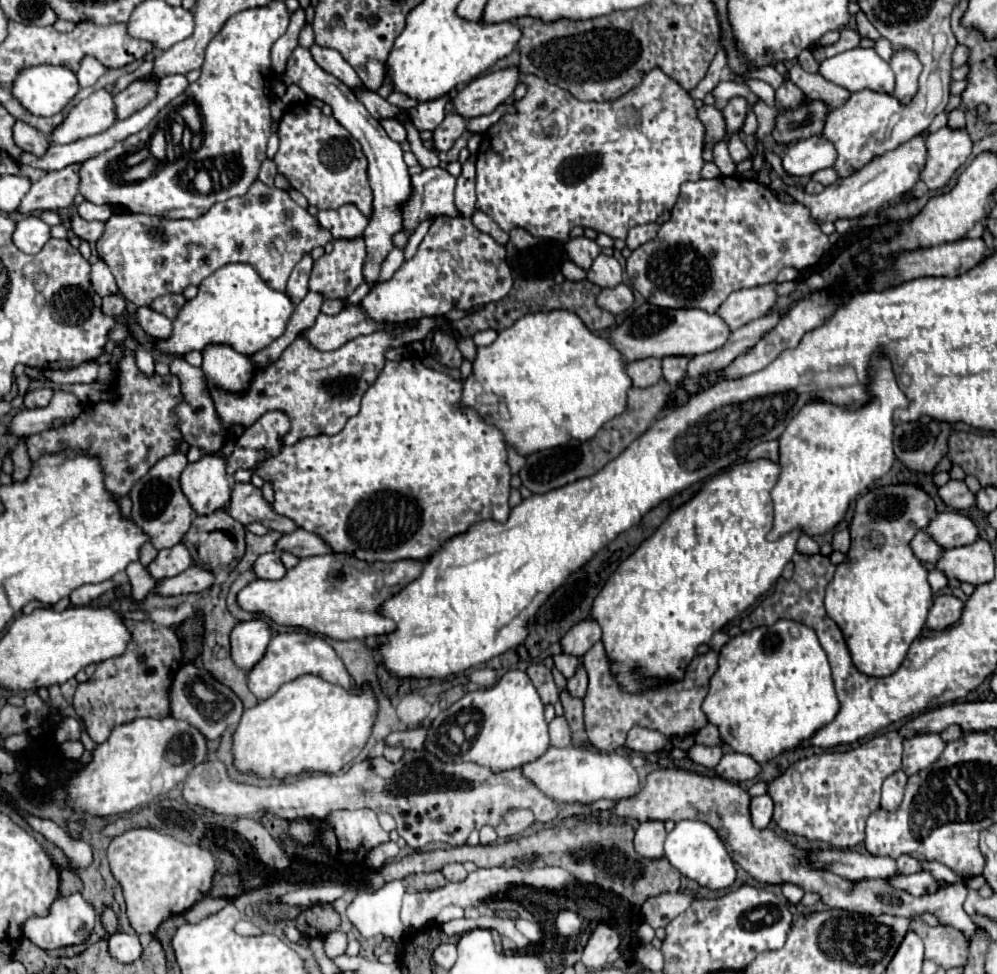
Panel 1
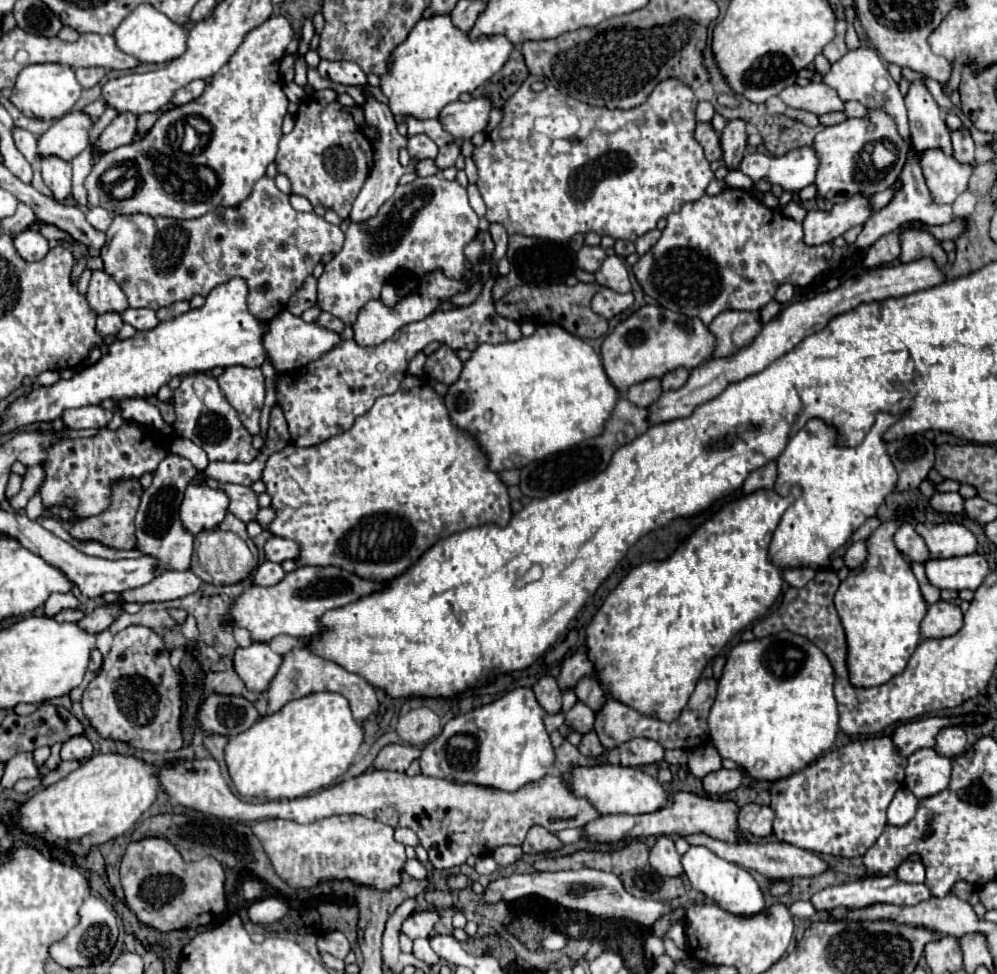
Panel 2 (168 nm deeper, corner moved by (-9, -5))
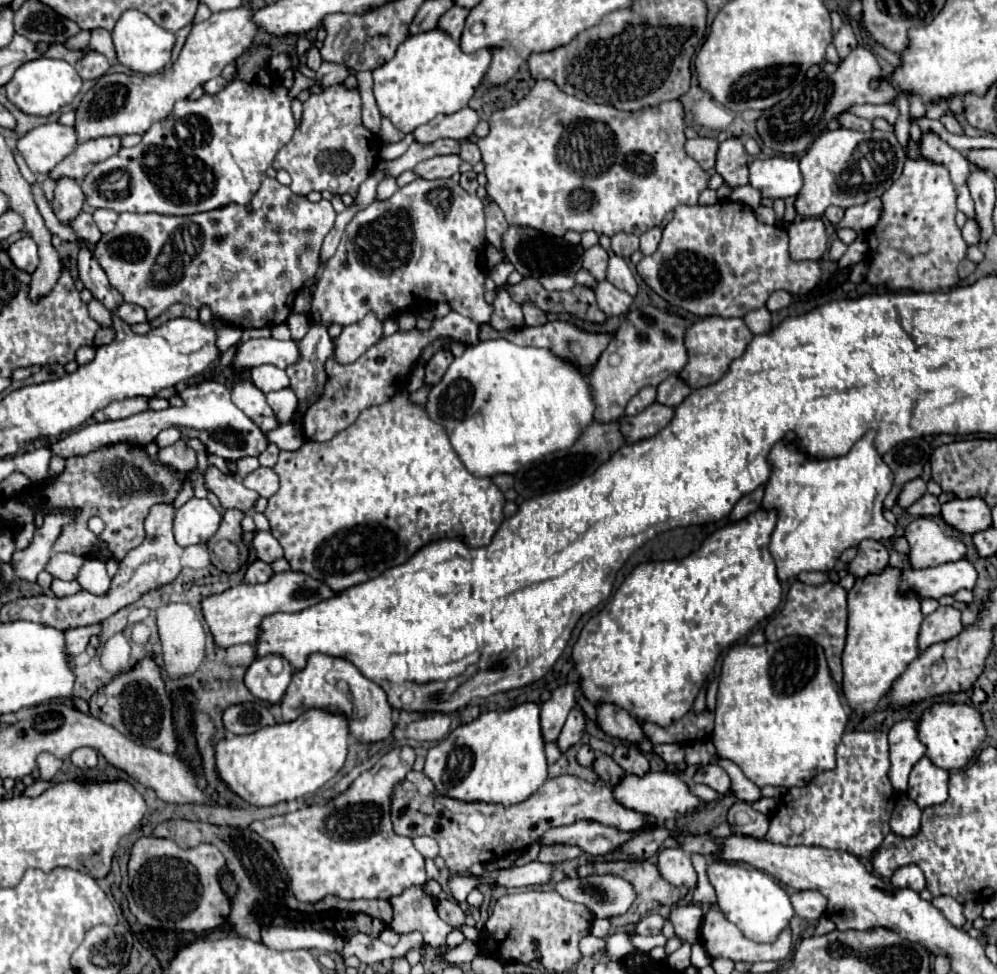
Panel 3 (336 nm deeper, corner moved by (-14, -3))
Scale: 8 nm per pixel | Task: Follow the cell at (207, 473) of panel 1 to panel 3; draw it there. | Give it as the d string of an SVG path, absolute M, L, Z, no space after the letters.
M192 497L174 515L174 539L180 547L206 543L220 527L220 513L208 499Z

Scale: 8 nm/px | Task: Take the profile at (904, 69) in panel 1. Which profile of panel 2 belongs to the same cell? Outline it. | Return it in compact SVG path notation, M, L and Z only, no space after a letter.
M917 79L909 83L909 91L905 95L905 105L909 111L909 127L911 141L917 151L927 151L931 147L943 149L947 155L953 153L949 129L941 119L939 105L927 89L925 79Z

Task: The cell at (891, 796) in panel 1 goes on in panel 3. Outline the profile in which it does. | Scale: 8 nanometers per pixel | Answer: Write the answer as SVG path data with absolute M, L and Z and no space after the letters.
M902 795L894 807L892 819L890 819L890 827L894 835L900 837L912 837L916 835L916 831L920 831L920 807L910 801L906 795Z

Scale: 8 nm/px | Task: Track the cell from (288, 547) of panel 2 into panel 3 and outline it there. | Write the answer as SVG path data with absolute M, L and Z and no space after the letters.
M256 531L252 539L252 547L256 551L256 557L264 563L272 563L284 555L282 545L270 533L264 533L264 531Z

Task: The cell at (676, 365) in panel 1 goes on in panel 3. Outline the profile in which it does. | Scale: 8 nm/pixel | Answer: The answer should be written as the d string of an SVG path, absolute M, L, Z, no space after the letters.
M670 375L668 379L664 379L658 385L658 397L656 397L656 401L660 405L666 405L666 407L678 407L690 395L690 391L692 389L678 375Z

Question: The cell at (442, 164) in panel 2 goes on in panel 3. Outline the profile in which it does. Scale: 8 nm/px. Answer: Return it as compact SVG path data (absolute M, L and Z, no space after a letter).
M440 155L426 159L424 163L418 163L414 167L416 177L420 179L442 179L442 177L452 177L458 167L460 167L460 157L458 155Z

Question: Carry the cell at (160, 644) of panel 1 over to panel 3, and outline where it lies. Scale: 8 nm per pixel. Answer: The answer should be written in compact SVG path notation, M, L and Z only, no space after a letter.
M142 659L128 673L116 675L106 687L102 687L90 699L90 715L112 725L122 735L140 743L144 747L152 747L164 753L176 751L176 737L172 729L172 701L164 689L164 681L160 677L160 667L150 659Z

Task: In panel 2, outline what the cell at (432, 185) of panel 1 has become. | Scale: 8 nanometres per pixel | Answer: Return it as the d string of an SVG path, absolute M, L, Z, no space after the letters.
M431 175L399 185L373 219L353 223L347 229L343 249L325 265L319 277L317 305L339 317L345 325L351 325L367 301L379 299L383 283L391 281L395 271L413 271L417 277L433 269L441 269L447 277L471 275L463 247L473 241L477 231L479 217L467 201L465 187L457 181Z

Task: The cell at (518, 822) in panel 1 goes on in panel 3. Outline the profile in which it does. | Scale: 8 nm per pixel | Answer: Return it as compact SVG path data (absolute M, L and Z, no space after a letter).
M552 845L552 847L542 847L538 853L538 861L540 863L562 863L568 859L576 859L580 857L582 851L578 847L572 845Z

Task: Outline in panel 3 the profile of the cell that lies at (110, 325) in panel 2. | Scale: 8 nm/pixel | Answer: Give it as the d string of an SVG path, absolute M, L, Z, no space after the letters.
M100 327L96 337L94 337L94 347L102 347L108 345L114 339L114 329L112 327Z

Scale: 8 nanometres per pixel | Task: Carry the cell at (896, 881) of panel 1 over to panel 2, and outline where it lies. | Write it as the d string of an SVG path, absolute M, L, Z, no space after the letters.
M883 875L883 877L875 877L875 879L863 879L863 881L855 881L855 883L847 883L847 885L835 885L829 889L823 889L819 893L815 893L811 897L811 903L815 905L817 911L829 911L837 905L843 907L851 907L851 909L861 909L873 903L895 903L895 905L917 905L919 901L925 901L931 897L931 891L927 889L925 883L903 883L899 881L895 875Z

